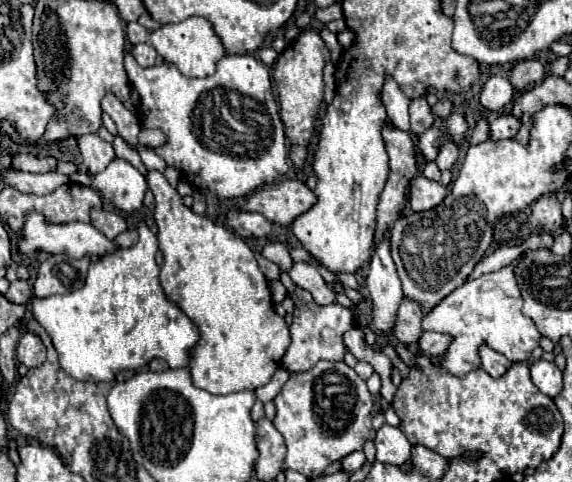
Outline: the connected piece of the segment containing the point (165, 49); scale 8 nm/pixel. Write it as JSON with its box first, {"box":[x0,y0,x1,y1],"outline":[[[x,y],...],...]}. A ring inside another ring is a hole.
{"box":[126,17,224,77],"outline":[[[188,17],[180,23],[162,25],[156,31],[146,31],[138,23],[128,23],[126,37],[130,43],[146,43],[148,41],[148,45],[152,45],[162,55],[164,61],[176,65],[184,77],[208,77],[214,73],[218,59],[224,57],[224,47],[220,43],[220,39],[216,37],[212,25],[204,17]]]}

